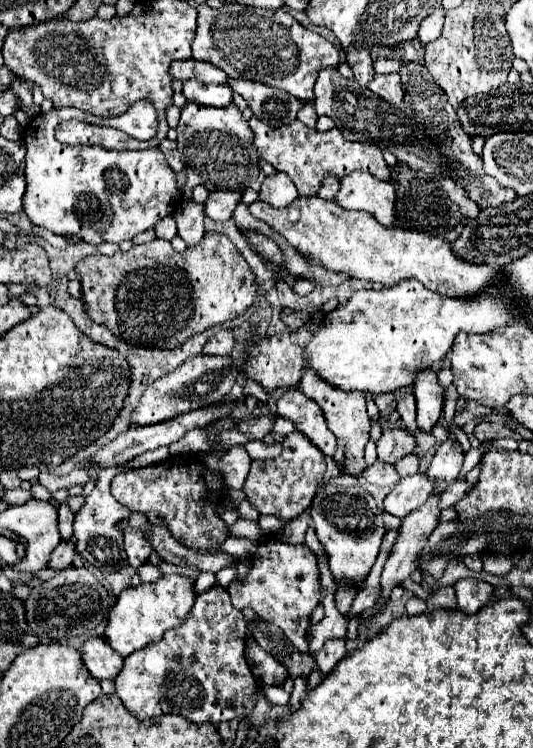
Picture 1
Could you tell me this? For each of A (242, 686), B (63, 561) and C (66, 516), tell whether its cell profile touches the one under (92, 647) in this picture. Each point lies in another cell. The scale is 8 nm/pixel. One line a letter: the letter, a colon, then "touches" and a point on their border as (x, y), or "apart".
A: touches (120, 670)
B: apart
C: apart

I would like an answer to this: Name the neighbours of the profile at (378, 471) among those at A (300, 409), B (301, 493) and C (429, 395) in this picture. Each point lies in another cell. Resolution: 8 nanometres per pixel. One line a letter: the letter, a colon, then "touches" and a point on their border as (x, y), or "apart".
A: apart
B: apart
C: apart

